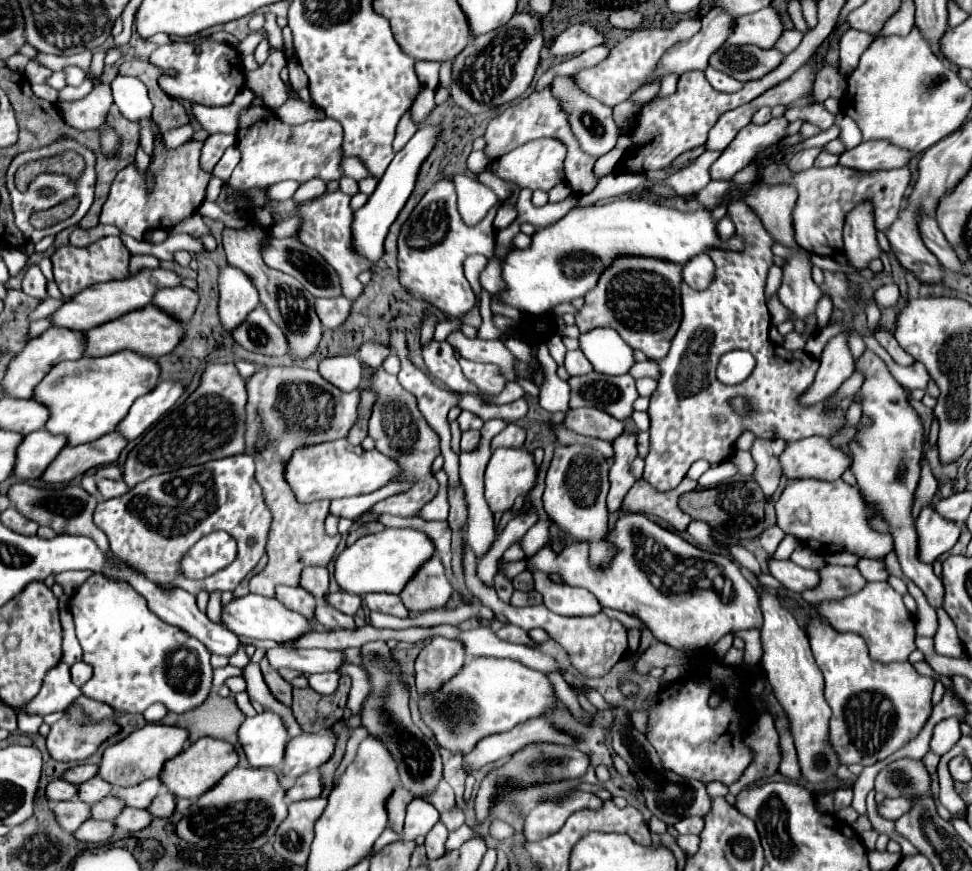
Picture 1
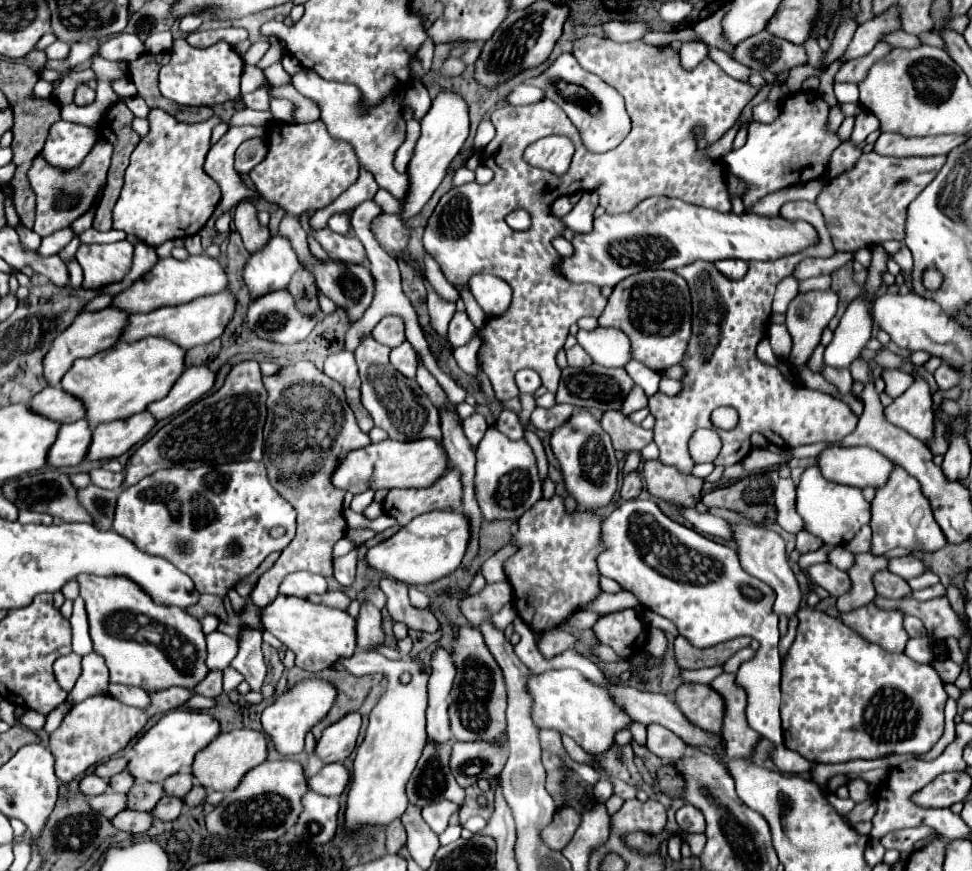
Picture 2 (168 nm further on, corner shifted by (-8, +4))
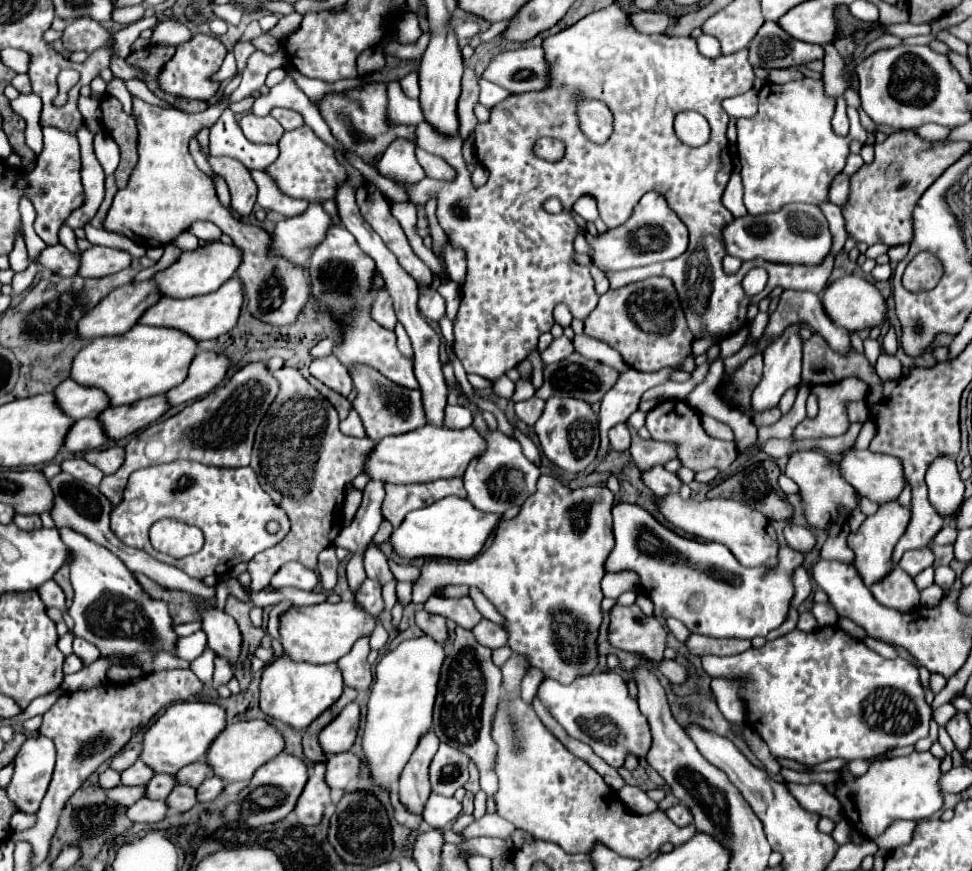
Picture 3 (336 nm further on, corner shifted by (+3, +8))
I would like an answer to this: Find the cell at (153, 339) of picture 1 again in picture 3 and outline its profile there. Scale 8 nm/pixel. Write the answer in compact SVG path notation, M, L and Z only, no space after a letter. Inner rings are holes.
M231 277L225 281L217 291L199 295L199 297L189 297L189 299L161 299L153 307L149 307L139 323L141 325L153 325L153 327L167 327L167 329L179 329L187 333L189 337L197 337L197 341L203 339L215 339L227 331L231 331L237 325L239 313L241 313L241 303L243 303L243 285L239 277Z

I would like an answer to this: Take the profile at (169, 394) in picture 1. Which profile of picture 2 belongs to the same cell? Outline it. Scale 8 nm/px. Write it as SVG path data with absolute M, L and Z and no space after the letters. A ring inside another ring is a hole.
M206 365L188 367L182 373L182 377L176 381L176 385L170 389L170 393L160 401L150 403L148 411L158 421L166 417L174 417L186 411L192 403L206 397L208 391L214 387L214 381L216 381L216 373L210 371Z

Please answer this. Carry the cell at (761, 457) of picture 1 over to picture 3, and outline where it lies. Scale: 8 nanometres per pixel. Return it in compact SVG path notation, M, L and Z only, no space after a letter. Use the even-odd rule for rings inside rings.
M789 523L789 525L783 529L783 535L785 535L787 545L791 545L793 549L797 549L797 551L801 551L801 553L813 549L813 545L815 545L815 535L813 535L807 527L797 527L797 525Z

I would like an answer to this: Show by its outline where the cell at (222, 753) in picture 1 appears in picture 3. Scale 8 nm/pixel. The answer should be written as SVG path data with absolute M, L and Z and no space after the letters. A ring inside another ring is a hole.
M241 721L241 723L227 725L217 735L217 739L209 745L205 763L211 767L213 775L217 775L219 779L225 779L229 783L249 781L255 769L263 765L265 761L273 759L275 755L279 755L281 749L283 749L283 737L267 721Z

